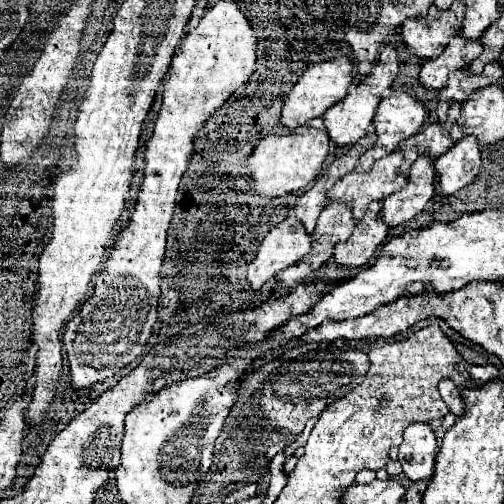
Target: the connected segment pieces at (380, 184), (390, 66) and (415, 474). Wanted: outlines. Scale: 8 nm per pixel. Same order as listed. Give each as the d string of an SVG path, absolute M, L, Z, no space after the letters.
M396 149L390 155L378 159L370 173L352 171L342 177L326 197L330 201L340 201L352 209L354 221L360 221L368 209L370 201L382 201L394 191L400 191L406 185L406 177L398 175L398 167L404 161L402 153Z
M384 47L382 53L380 53L380 59L374 67L374 73L366 79L366 83L360 83L356 87L352 87L348 91L348 95L344 97L344 101L338 101L334 107L330 107L322 119L324 119L324 127L326 127L326 133L330 137L330 141L338 147L346 147L346 145L354 145L358 139L366 137L370 125L372 125L372 119L374 119L374 111L384 95L384 91L392 85L394 77L398 75L398 55L396 55L396 49L394 47Z
M412 423L404 431L404 441L400 445L398 461L404 475L410 481L430 479L434 475L434 459L438 453L438 441L430 425Z

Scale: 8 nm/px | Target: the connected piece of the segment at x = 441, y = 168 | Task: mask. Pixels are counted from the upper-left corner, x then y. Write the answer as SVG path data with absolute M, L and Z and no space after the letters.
M466 137L450 147L448 153L436 159L436 193L452 195L474 181L480 169L480 147L474 137Z

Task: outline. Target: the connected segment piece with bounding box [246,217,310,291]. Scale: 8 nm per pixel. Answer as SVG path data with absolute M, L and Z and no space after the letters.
M286 217L262 239L256 259L246 269L246 279L258 291L278 271L298 263L310 251L310 235L294 217Z

